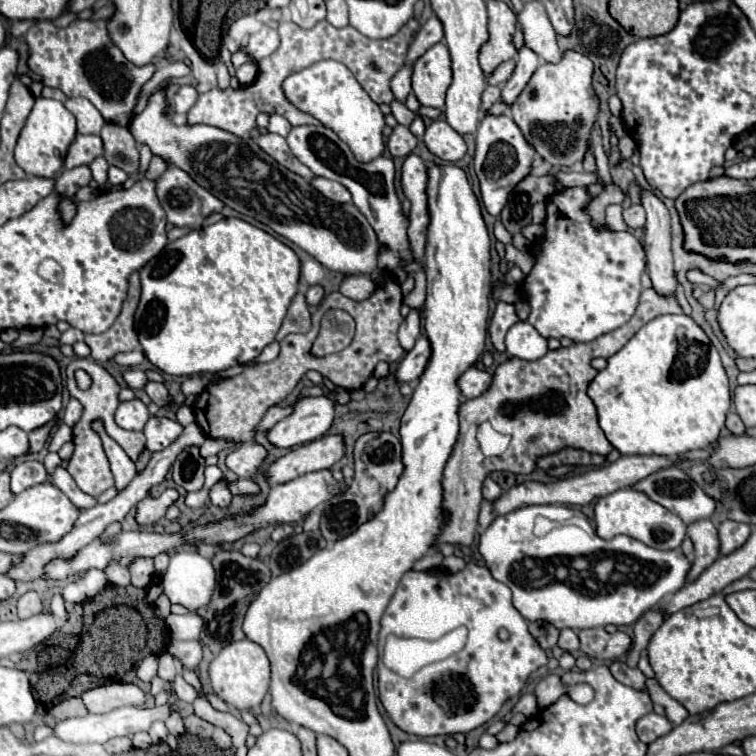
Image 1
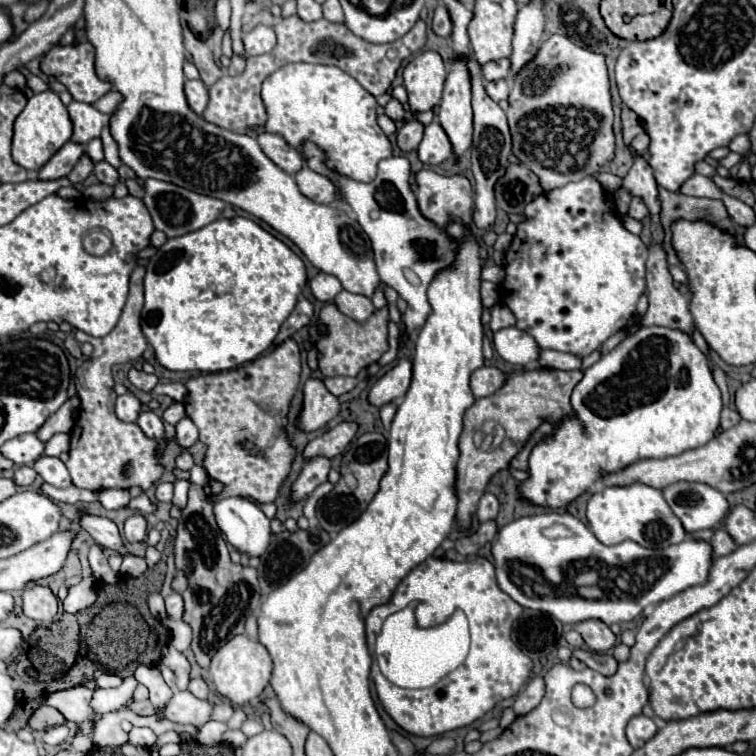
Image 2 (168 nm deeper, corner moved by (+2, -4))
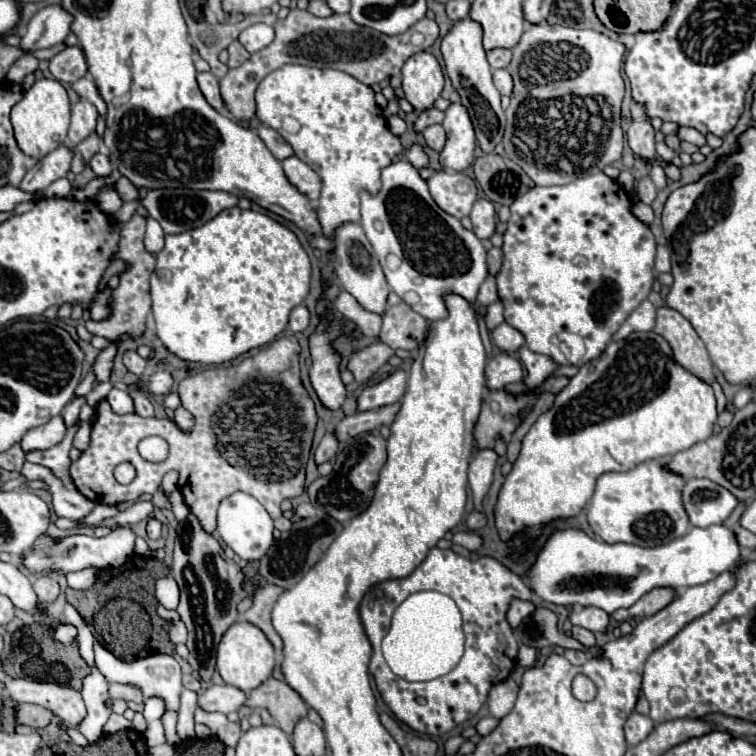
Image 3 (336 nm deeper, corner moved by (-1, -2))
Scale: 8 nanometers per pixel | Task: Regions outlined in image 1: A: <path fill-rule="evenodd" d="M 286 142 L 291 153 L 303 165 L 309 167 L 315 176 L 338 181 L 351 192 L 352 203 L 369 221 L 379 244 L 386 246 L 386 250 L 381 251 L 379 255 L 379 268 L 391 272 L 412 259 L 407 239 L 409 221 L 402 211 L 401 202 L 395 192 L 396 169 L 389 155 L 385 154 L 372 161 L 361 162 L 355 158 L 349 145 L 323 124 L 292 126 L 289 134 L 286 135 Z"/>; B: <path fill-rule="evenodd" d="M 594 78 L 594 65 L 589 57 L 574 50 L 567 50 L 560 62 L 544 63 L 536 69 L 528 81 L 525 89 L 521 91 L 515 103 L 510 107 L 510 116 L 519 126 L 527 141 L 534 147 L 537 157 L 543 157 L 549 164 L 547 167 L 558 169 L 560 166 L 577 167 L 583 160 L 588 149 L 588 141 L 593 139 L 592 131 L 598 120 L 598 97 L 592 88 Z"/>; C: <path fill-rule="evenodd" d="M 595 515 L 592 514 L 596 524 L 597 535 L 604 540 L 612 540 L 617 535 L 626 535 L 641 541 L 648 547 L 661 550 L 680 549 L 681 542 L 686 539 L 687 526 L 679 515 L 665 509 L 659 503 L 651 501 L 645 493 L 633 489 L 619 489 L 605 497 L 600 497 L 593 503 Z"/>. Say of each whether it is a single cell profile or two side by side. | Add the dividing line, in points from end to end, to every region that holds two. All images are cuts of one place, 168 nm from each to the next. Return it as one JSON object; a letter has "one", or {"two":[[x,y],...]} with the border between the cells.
{"A":"one","B":"one","C":"one"}

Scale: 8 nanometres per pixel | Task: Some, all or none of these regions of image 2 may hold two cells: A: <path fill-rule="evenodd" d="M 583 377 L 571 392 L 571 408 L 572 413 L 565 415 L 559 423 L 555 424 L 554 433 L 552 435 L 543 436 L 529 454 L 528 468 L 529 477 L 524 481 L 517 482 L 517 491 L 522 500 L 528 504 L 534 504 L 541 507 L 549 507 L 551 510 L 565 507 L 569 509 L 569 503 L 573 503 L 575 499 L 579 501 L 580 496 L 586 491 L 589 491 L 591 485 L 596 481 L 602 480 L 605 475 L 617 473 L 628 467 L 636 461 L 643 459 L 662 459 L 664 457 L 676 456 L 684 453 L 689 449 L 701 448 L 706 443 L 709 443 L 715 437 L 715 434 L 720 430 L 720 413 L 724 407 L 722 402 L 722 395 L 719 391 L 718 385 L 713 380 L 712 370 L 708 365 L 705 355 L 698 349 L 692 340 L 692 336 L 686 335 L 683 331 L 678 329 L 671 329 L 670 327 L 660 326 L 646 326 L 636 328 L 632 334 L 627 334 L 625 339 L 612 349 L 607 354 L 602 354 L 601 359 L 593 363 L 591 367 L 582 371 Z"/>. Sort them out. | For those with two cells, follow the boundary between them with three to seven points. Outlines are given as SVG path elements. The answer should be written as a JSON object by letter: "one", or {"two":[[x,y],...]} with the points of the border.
{"A":"one"}

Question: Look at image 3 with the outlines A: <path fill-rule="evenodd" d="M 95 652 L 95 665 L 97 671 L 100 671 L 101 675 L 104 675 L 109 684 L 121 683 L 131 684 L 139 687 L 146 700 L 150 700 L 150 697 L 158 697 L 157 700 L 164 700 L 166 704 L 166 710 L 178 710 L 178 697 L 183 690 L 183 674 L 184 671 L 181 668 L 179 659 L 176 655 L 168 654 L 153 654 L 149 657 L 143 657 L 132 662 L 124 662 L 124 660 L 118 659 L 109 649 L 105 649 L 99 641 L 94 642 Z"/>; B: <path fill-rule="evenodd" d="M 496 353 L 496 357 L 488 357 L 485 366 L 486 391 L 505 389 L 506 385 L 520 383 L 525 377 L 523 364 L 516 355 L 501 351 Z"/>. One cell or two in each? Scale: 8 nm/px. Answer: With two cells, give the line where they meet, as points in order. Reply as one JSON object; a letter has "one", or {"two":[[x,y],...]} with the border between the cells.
{"A":"one","B":"one"}

